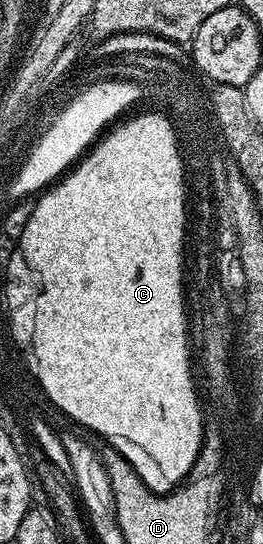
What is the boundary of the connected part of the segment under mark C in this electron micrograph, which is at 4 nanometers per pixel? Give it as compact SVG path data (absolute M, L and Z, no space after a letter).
M143 110L138 111L137 116L131 117L130 120L124 120L110 127L85 152L83 159L68 175L58 179L52 187L36 197L33 213L19 241L19 252L25 255L25 264L34 265L37 273L42 273L45 280L45 296L36 307L32 346L32 355L40 362L43 360L43 363L38 363L35 374L42 390L48 394L58 413L66 412L75 423L98 432L105 442L133 463L133 467L141 473L141 479L152 492L164 494L180 485L189 475L202 443L202 403L198 399L194 369L191 367L187 320L181 315L181 296L175 294L175 253L184 250L181 236L183 217L179 210L181 172L179 165L175 163L174 148L164 122L148 117Z

